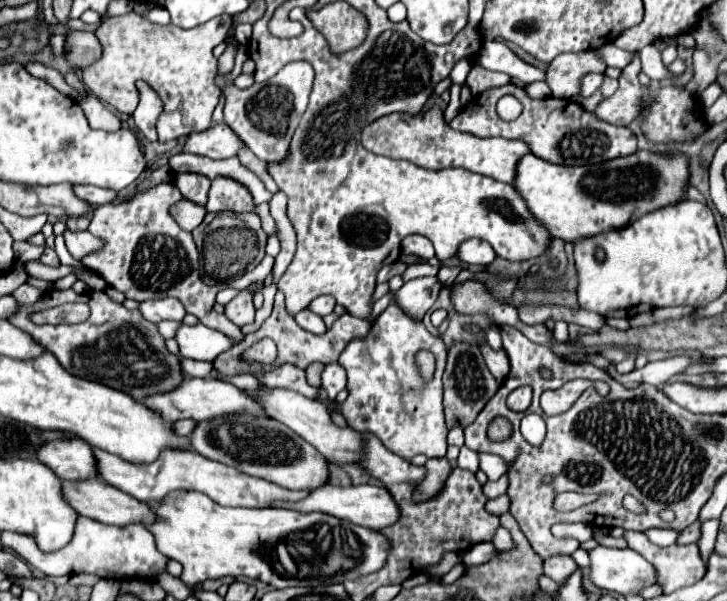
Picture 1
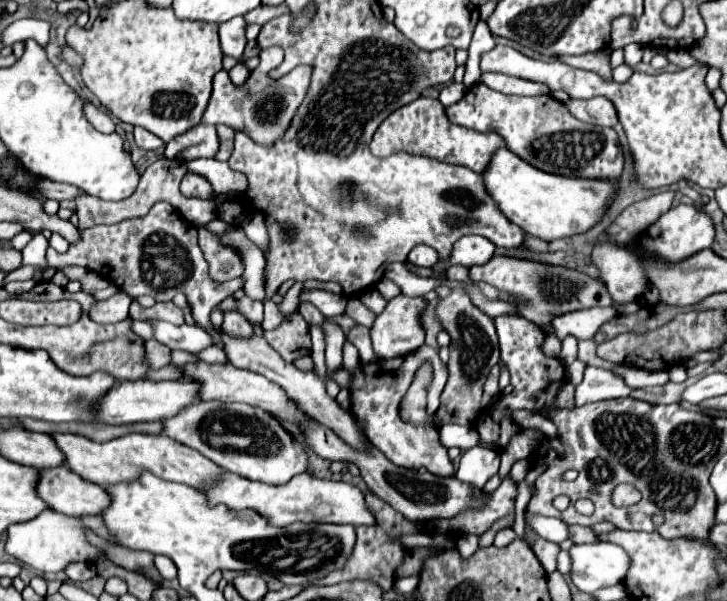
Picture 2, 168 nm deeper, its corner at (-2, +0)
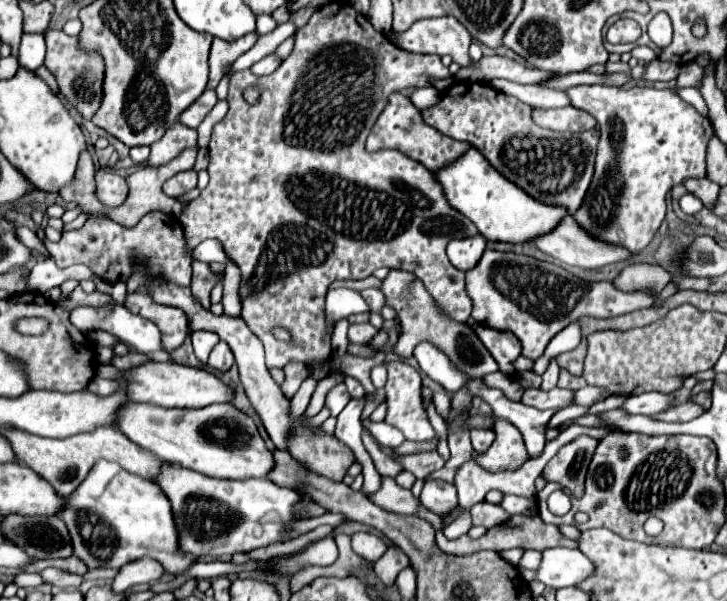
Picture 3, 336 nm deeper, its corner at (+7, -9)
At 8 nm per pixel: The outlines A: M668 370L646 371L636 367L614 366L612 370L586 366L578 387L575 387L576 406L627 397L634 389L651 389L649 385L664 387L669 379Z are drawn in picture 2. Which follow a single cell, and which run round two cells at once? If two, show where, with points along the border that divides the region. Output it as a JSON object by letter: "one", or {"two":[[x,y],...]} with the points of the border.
{"A":{"two":[[611,372],[618,376],[631,390]]}}

